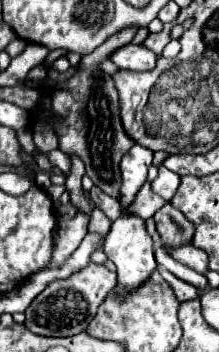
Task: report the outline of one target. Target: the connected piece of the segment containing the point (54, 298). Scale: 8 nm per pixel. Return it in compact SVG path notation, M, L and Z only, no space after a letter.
M89 264L67 280L51 282L25 310L25 326L41 336L75 336L87 328L95 316L97 306L115 288L117 274L109 272L103 264Z

